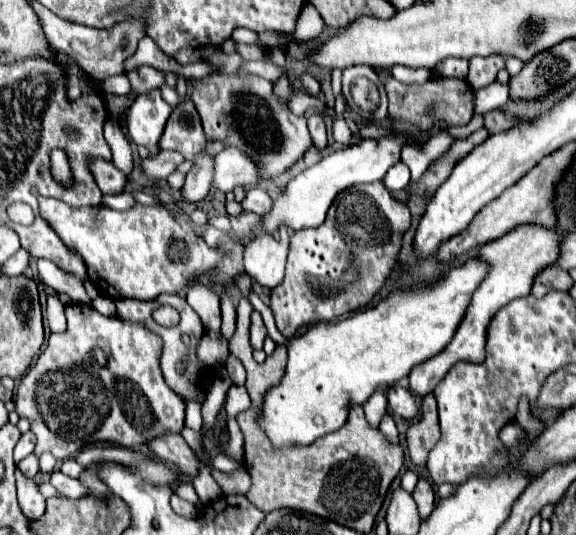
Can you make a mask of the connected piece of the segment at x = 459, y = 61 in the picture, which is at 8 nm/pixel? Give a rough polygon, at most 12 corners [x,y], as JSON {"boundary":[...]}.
{"boundary":[[446,58],[434,68],[438,78],[468,76],[468,60]]}

